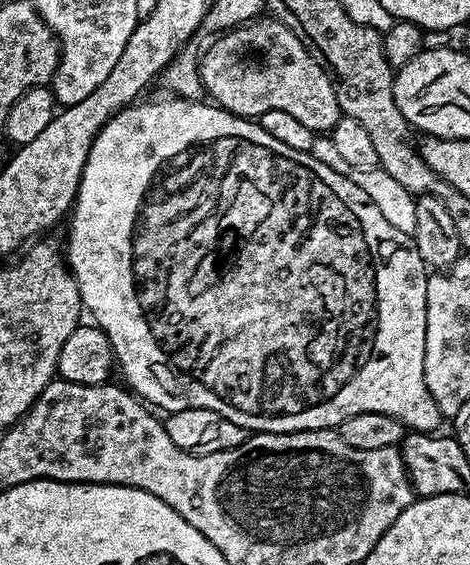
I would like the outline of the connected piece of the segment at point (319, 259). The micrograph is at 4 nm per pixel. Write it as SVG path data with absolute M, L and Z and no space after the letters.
M259 16L213 40L215 42L200 58L202 88L227 111L209 106L206 100L177 96L126 106L110 118L96 136L68 218L70 235L64 241L66 264L74 273L89 317L91 314L94 317L91 319L110 337L117 369L126 377L125 385L151 407L159 406L154 407L159 411L175 414L188 408L208 408L220 412L220 416L232 420L232 424L240 424L248 432L291 434L301 430L329 430L348 420L348 416L360 416L360 412L384 412L384 416L400 420L410 432L437 431L444 416L424 384L428 267L414 247L413 237L388 224L380 208L368 200L364 188L356 188L352 180L340 176L340 172L332 172L328 164L320 164L313 154L297 151L276 140L254 121L266 112L279 109L313 132L333 130L343 113L330 77L312 56L308 56L298 37L273 16Z

